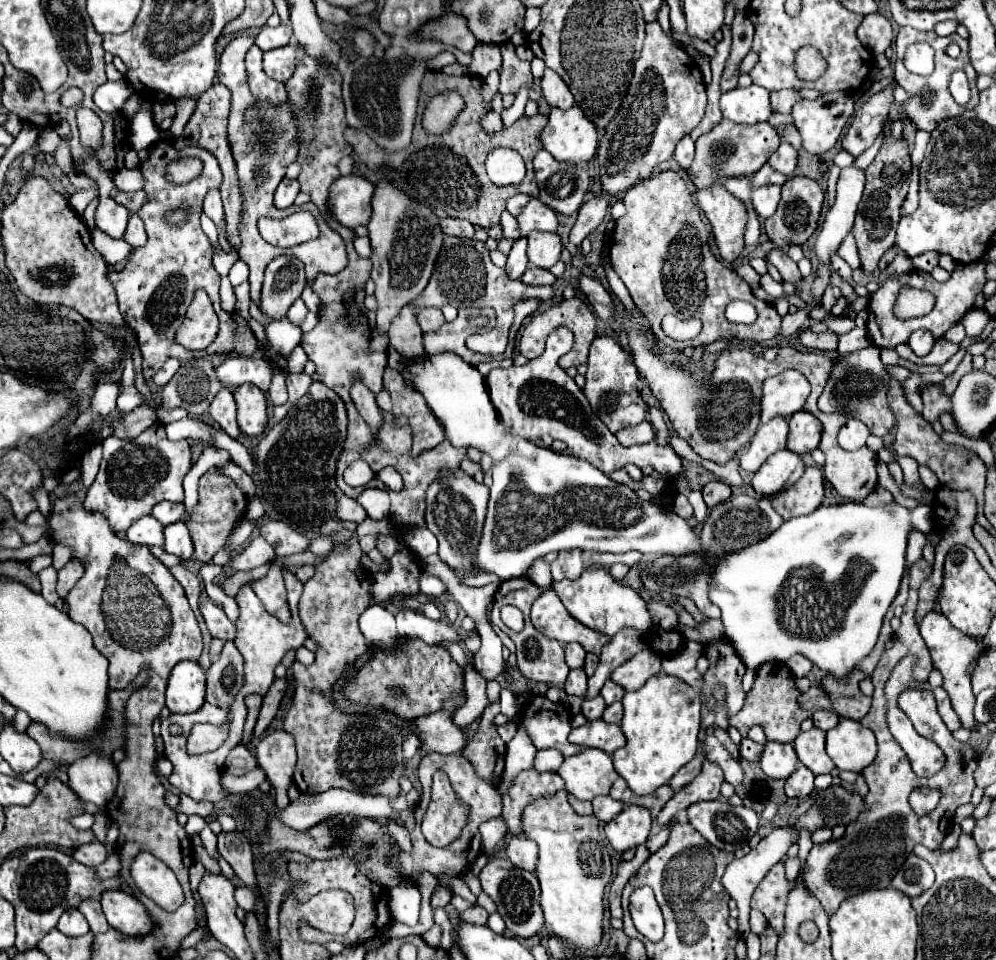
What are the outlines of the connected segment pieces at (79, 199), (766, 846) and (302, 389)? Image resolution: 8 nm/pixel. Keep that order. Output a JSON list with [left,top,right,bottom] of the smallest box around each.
[[69,185,97,215],[721,827,797,939],[286,373,313,404]]

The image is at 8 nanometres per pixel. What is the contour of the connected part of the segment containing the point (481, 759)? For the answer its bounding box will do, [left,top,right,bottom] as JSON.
[463,701,505,785]

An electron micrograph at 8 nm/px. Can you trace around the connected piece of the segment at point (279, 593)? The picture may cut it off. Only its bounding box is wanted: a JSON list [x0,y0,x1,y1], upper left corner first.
[249,563,291,621]

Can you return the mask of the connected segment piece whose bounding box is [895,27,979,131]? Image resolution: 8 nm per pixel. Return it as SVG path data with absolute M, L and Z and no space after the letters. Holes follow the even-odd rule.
M901 27L901 29L899 29L897 41L895 41L895 57L897 57L897 59L895 59L895 81L911 95L909 103L903 105L903 115L905 115L907 119L911 119L917 129L933 131L941 121L945 121L945 119L949 119L949 117L957 117L957 115L961 115L965 109L975 109L975 105L979 103L979 91L977 91L977 87L975 87L977 73L975 73L975 69L973 69L973 65L971 65L971 61L969 61L967 49L969 49L969 43L967 43L965 39L961 39L957 33L953 33L953 35L949 35L949 37L939 37L935 31L923 33L923 31L917 31L917 29L913 29L913 27ZM915 41L927 41L931 47L935 47L935 71L933 71L933 75L929 75L929 77L913 75L913 73L909 73L909 71L905 69L905 65L903 65L903 53L905 53L905 49L907 49L911 43L915 43ZM949 43L957 43L957 45L961 47L961 55L959 55L957 59L951 59L951 57L945 53L945 47L947 47ZM959 69L967 73L969 85L971 85L971 101L969 101L967 107L959 107L959 105L953 101L951 93L949 93L949 79L951 79L951 75L953 75L955 71L959 71Z

